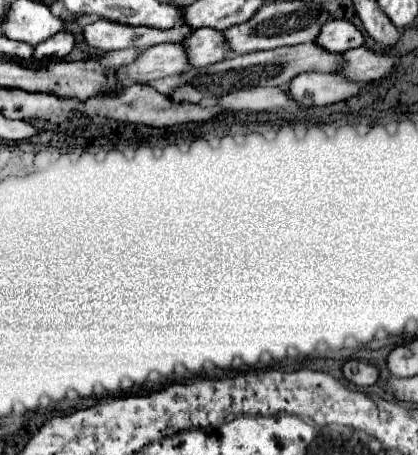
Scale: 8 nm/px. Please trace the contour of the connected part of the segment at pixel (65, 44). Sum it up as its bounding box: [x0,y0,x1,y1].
[34,30,74,62]

